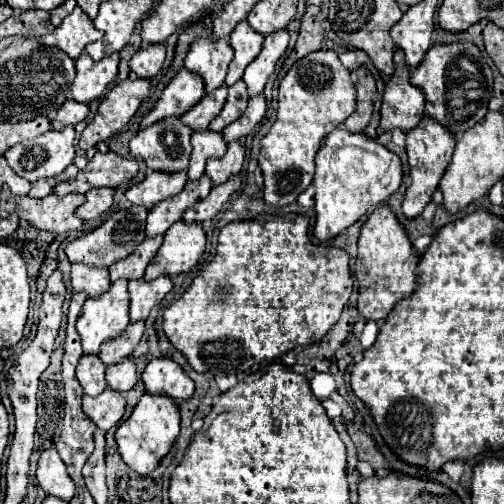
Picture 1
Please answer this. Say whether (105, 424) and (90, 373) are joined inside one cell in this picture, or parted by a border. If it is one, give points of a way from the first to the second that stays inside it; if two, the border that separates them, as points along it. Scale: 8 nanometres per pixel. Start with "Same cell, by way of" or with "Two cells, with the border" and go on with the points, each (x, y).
Two cells, with the border (84, 394), (88, 396), (99, 396), (100, 394), (102, 394), (102, 392), (104, 392), (104, 390), (107, 387)

